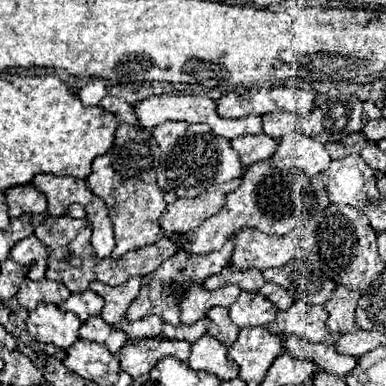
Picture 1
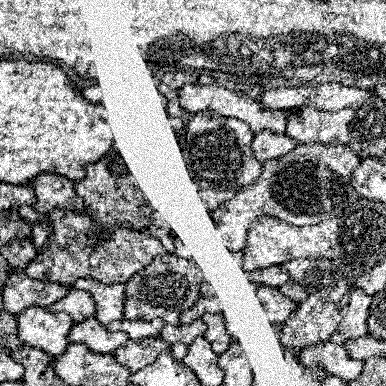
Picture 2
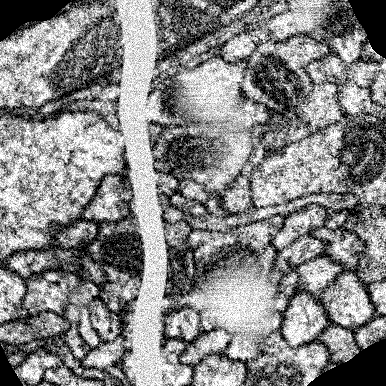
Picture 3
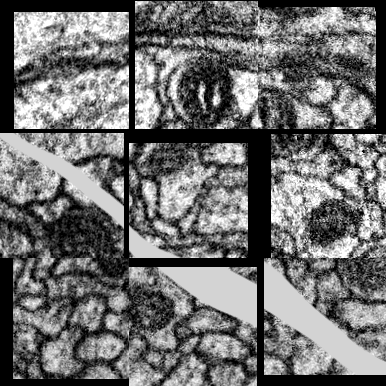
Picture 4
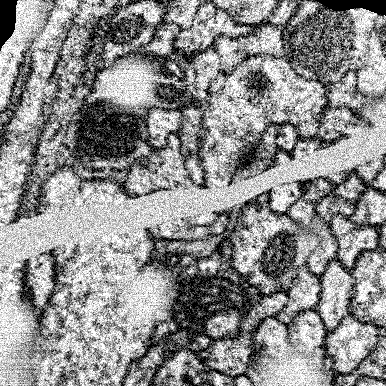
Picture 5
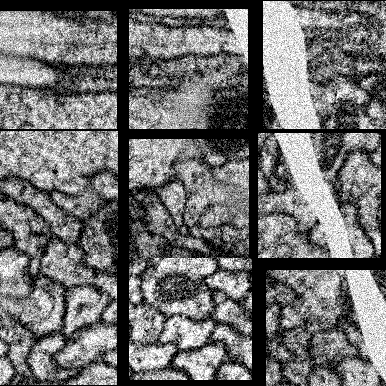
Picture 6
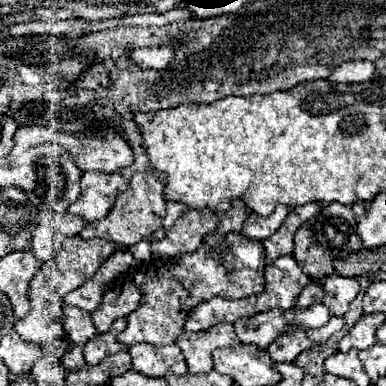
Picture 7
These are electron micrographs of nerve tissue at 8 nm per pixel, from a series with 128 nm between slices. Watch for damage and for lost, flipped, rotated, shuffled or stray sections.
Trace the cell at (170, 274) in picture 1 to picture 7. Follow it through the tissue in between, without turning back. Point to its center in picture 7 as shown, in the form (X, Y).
(159, 320)

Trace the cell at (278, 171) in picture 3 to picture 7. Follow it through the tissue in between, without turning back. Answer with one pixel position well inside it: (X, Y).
(79, 259)

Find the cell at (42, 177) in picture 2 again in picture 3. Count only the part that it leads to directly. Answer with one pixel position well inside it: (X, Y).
(72, 237)

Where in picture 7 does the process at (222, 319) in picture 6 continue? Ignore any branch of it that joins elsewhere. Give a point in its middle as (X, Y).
(96, 350)

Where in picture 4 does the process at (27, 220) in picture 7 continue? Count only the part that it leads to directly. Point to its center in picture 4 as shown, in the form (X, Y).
(356, 153)

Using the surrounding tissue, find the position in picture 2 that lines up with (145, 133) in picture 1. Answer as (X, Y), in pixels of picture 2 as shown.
(179, 117)

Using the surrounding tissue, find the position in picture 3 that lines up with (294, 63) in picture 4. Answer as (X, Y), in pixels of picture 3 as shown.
(269, 13)

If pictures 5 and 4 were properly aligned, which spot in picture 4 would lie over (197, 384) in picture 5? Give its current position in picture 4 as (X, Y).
(23, 258)

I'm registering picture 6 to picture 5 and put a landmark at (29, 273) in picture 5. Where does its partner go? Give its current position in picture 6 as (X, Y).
(85, 63)

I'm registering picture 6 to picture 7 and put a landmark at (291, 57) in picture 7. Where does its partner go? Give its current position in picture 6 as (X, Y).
(40, 54)

